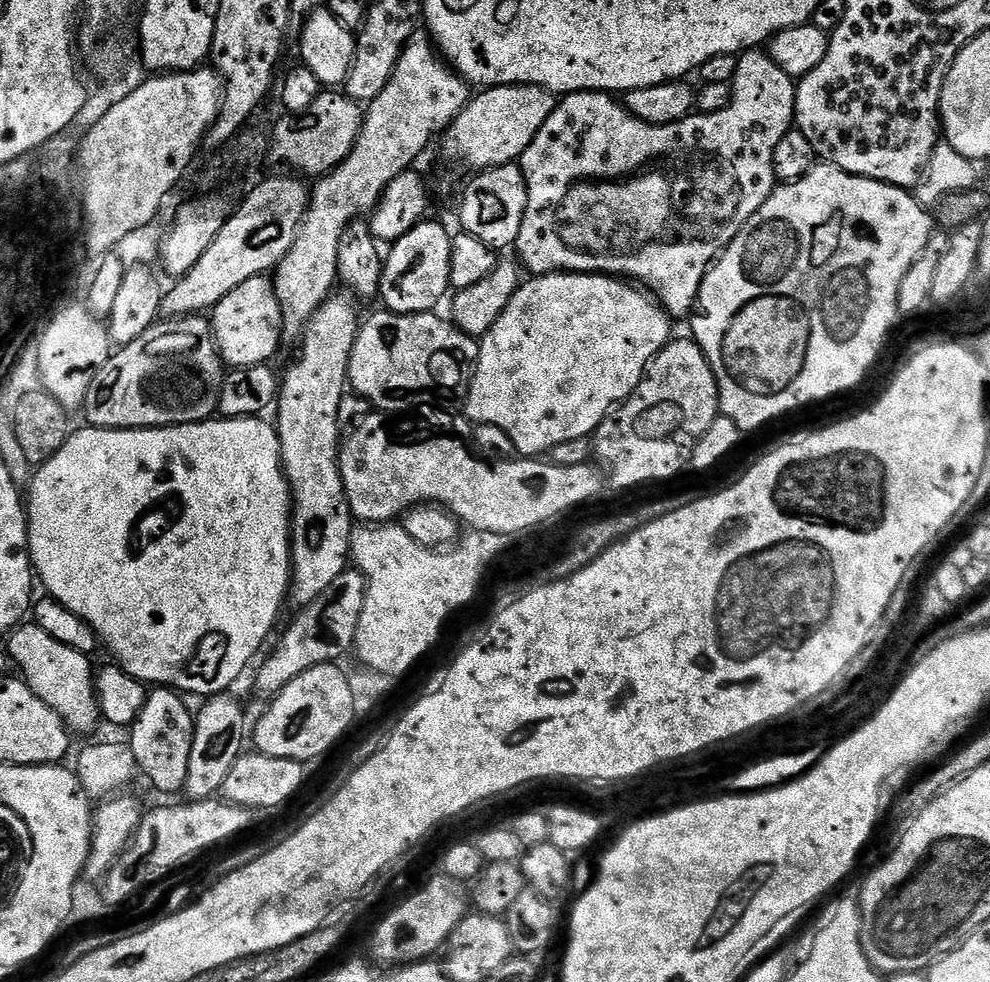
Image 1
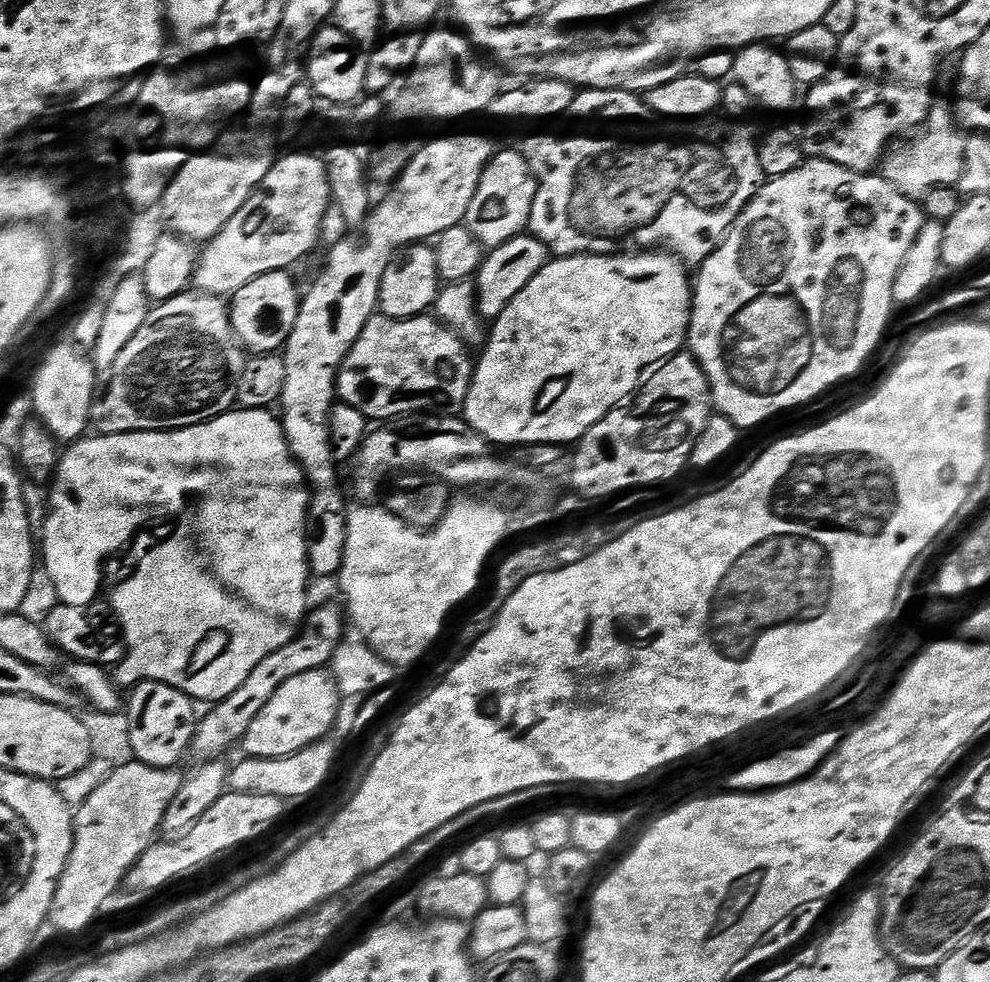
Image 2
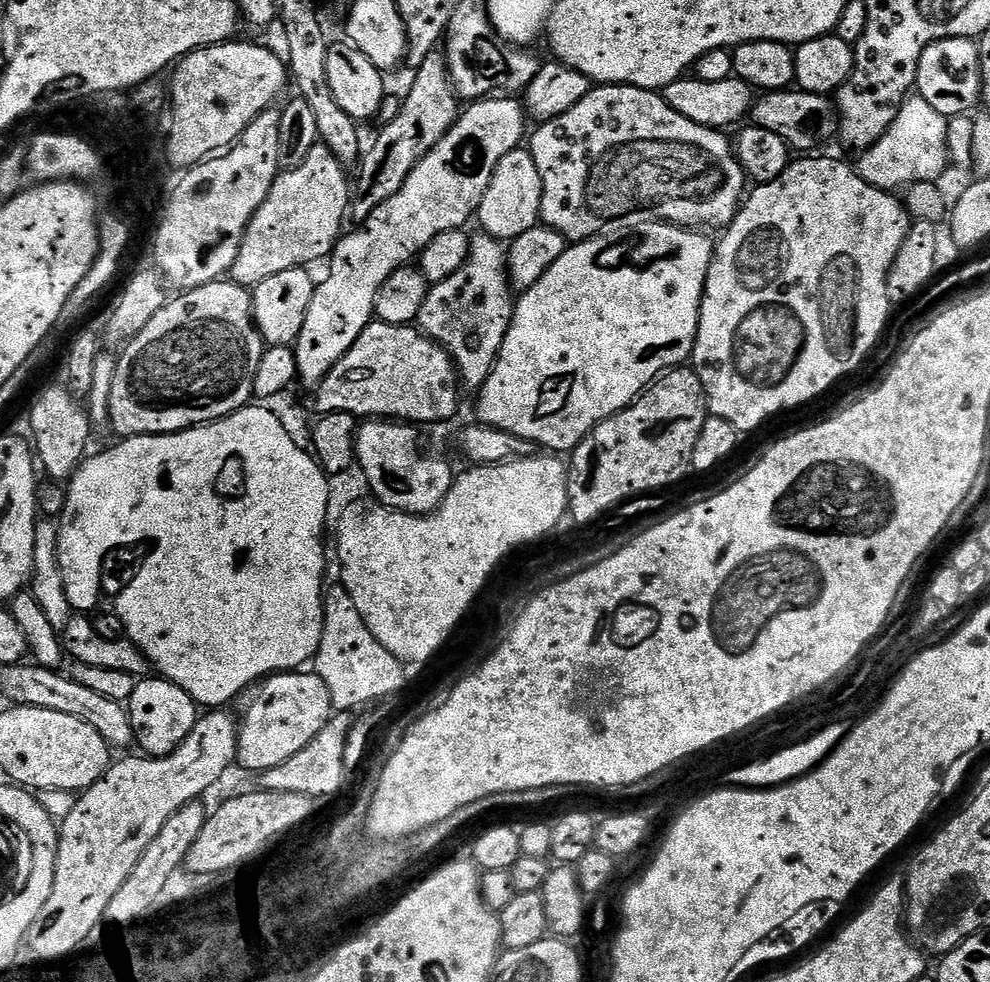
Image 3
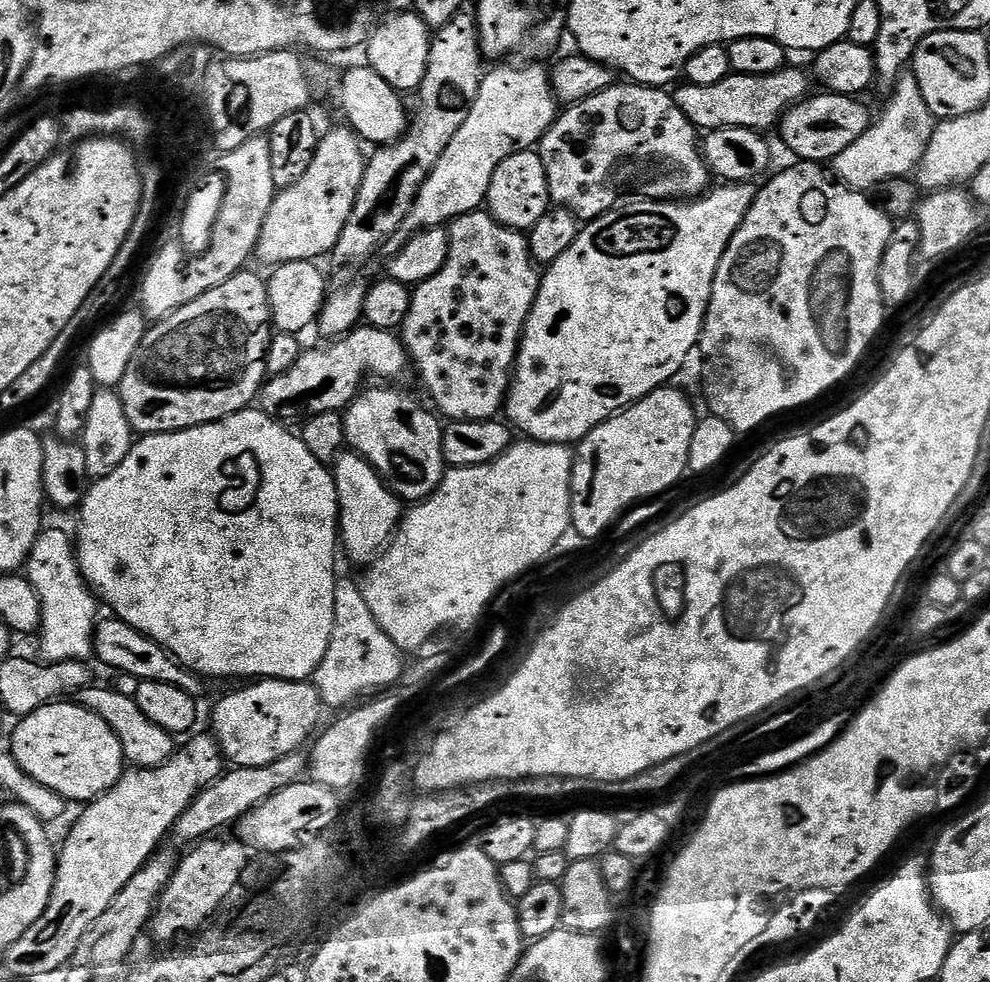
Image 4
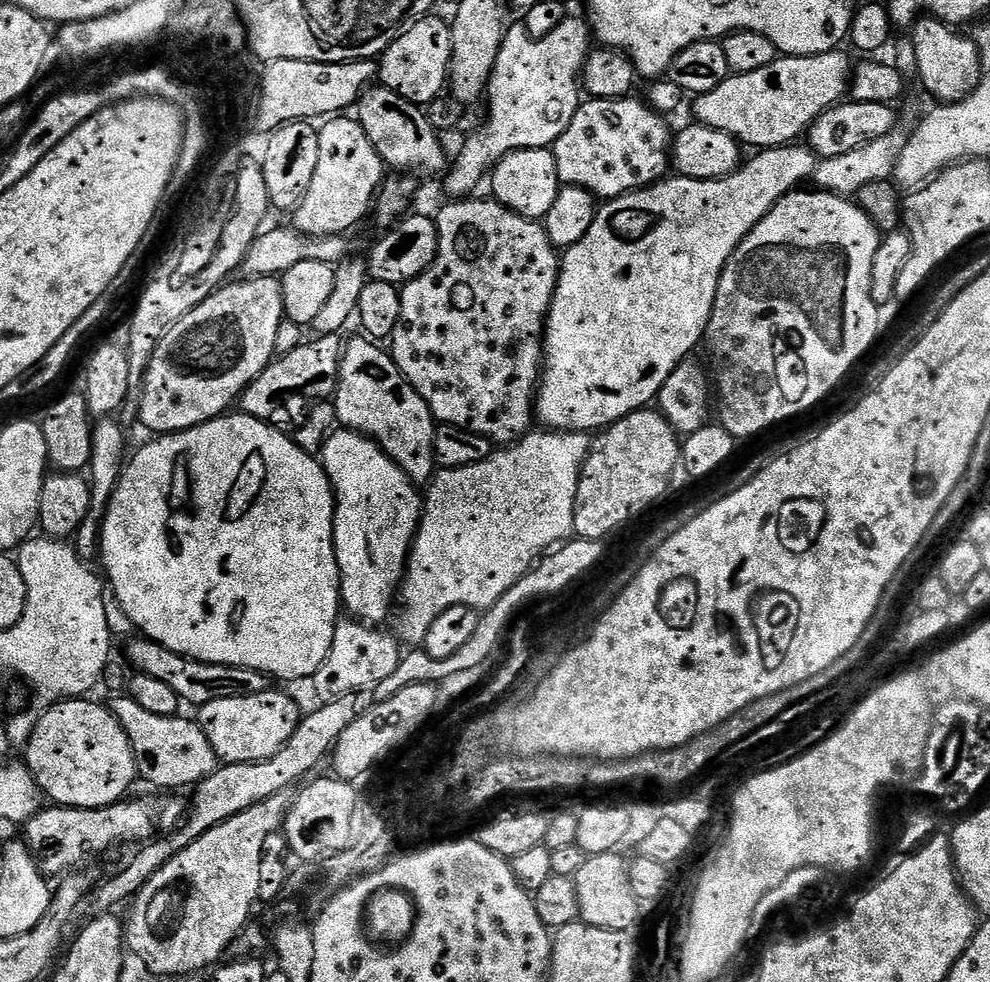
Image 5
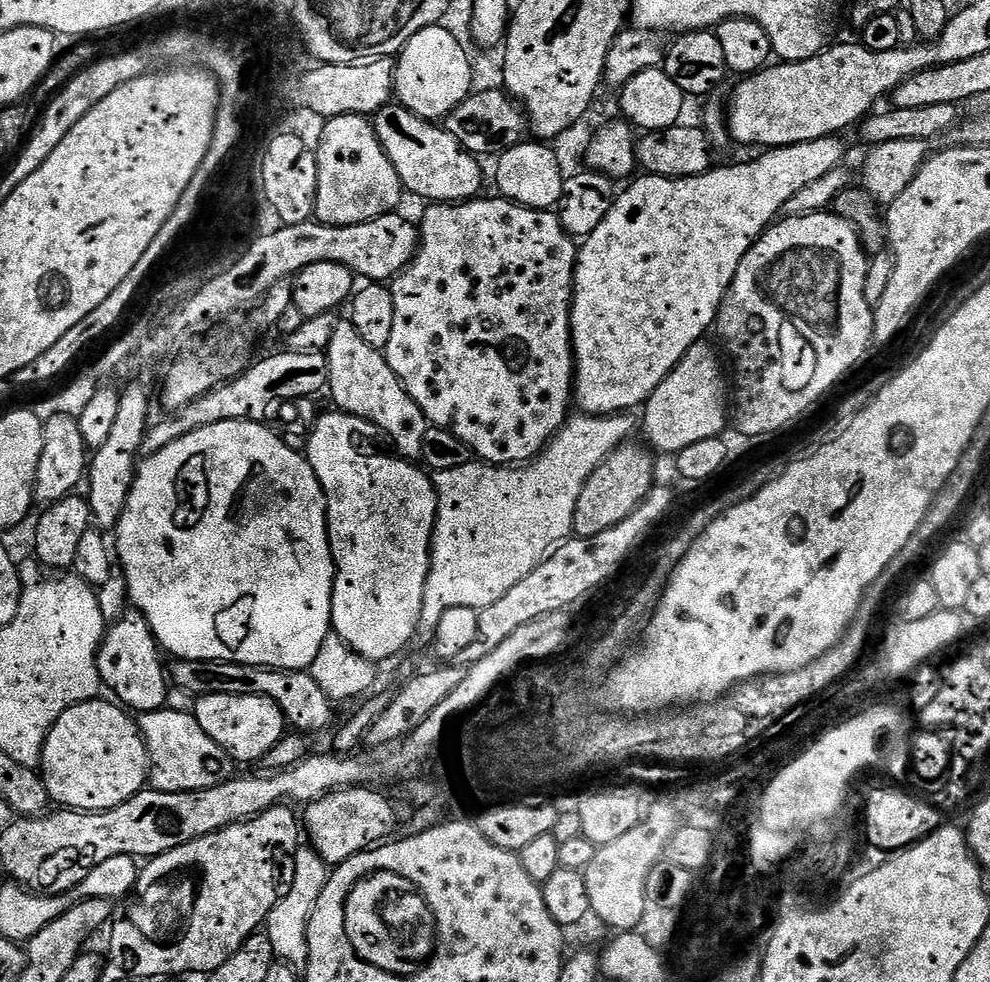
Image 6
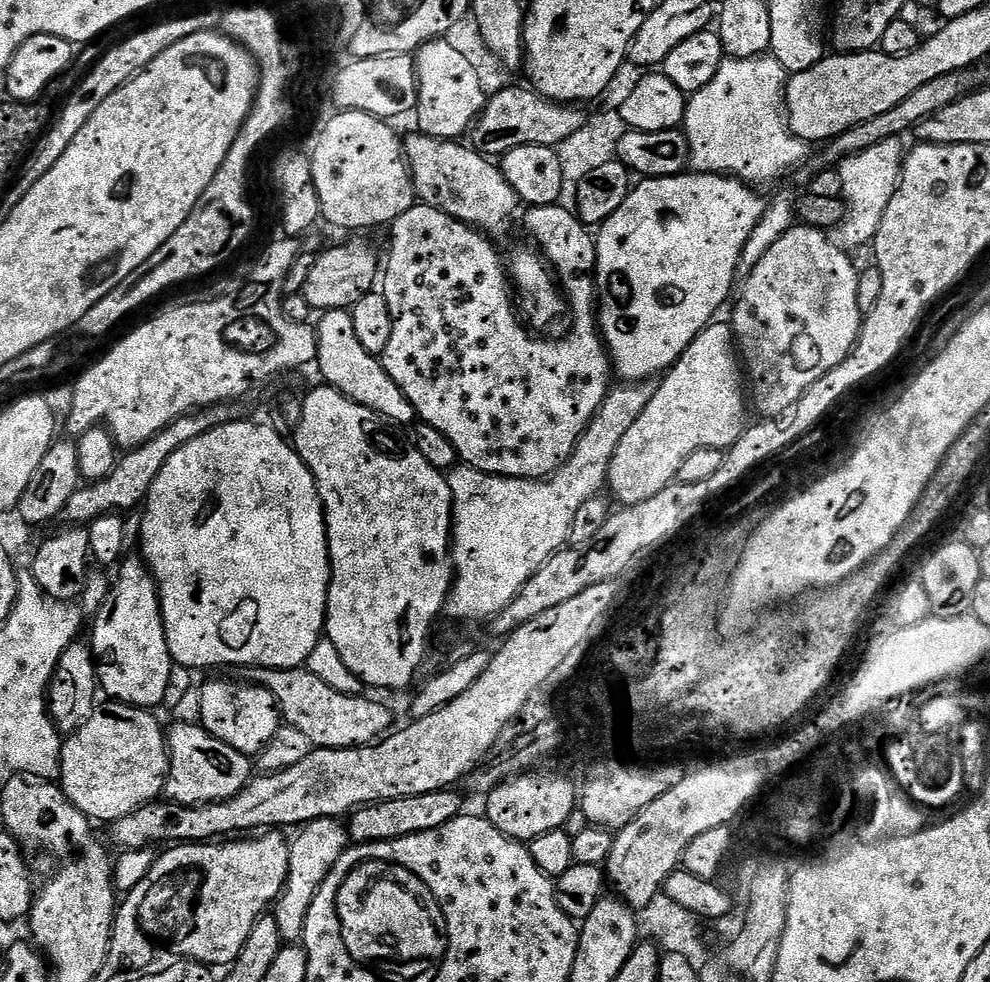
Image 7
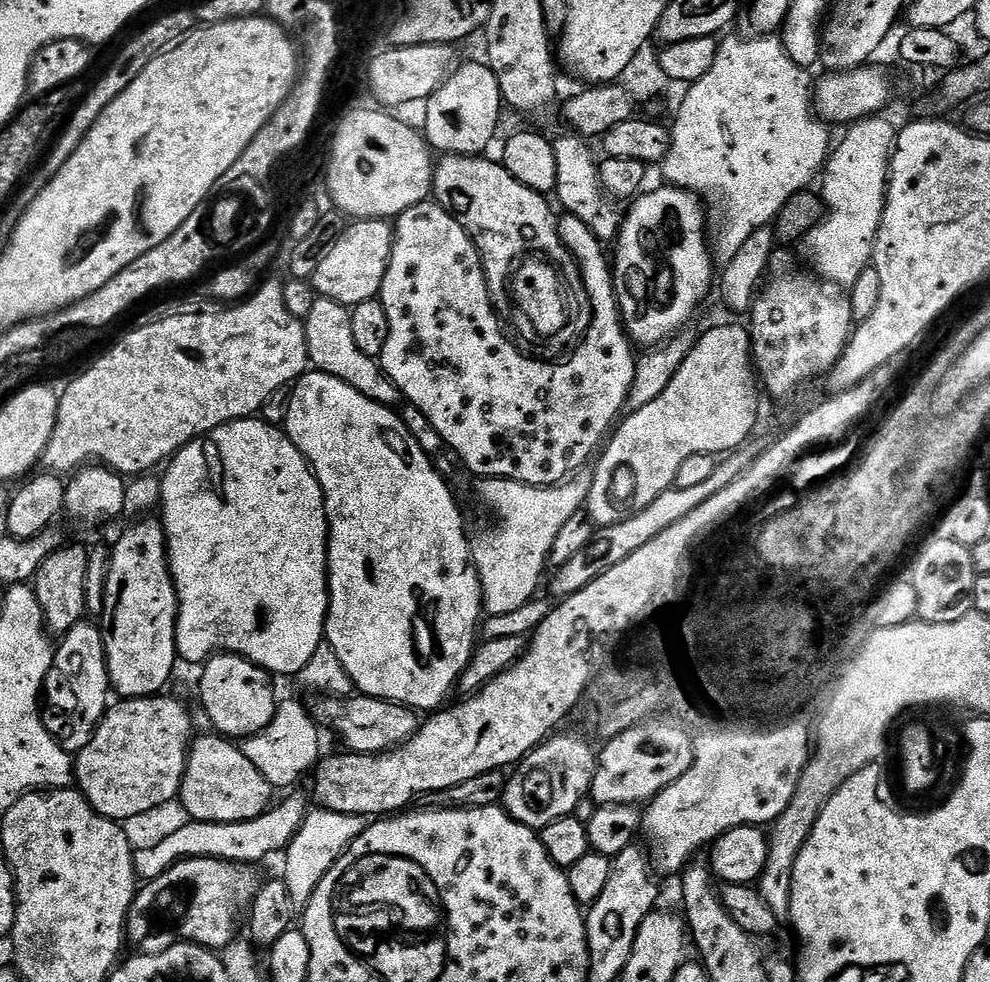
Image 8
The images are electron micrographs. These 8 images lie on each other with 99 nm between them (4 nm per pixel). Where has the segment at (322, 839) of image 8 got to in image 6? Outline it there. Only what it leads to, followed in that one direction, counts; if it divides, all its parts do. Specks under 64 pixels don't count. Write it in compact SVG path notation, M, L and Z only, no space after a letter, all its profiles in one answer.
M300 846L291 857L292 885L288 893L277 899L266 919L266 935L270 938L270 946L274 946L276 960L287 962L293 966L304 966L308 963L308 927L310 918L318 906L318 898L322 898L322 890L330 875L330 865L315 847Z

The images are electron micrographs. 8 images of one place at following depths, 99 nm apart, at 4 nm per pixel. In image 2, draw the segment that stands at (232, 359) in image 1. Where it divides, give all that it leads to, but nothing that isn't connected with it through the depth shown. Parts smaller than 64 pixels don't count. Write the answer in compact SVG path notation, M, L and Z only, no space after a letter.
M287 271L262 274L262 278L254 278L250 286L242 286L242 290L231 297L232 325L241 345L249 353L279 353L290 338L294 322L298 322L302 292L296 289L295 282L288 275Z

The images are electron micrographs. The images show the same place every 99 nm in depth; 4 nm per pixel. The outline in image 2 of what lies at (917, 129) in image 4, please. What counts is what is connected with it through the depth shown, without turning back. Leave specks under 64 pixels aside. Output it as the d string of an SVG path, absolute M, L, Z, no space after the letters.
M937 103L928 111L928 120L923 128L907 142L897 143L885 155L880 166L881 175L904 197L917 202L921 201L931 189L959 185L958 182L966 174L963 162L965 139L965 133L953 109L949 105L947 108L946 105Z

